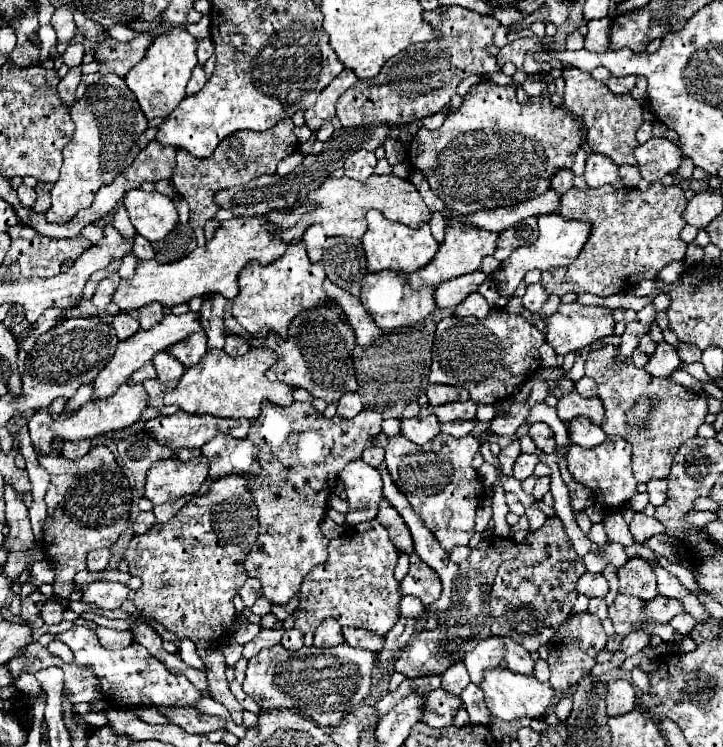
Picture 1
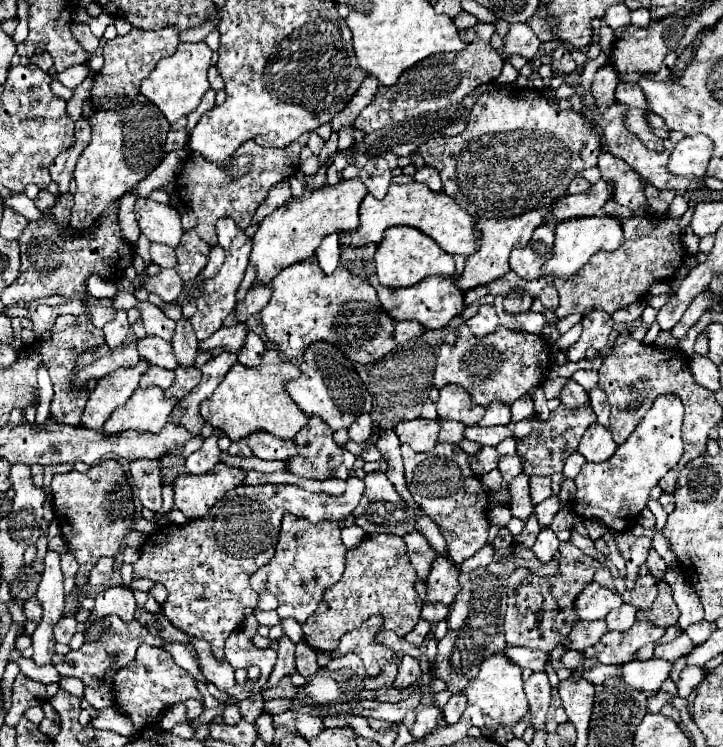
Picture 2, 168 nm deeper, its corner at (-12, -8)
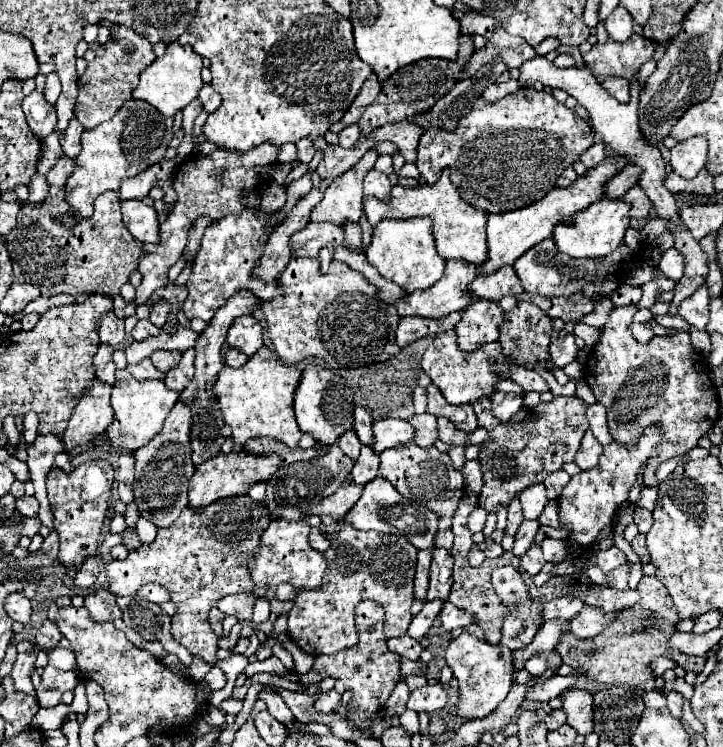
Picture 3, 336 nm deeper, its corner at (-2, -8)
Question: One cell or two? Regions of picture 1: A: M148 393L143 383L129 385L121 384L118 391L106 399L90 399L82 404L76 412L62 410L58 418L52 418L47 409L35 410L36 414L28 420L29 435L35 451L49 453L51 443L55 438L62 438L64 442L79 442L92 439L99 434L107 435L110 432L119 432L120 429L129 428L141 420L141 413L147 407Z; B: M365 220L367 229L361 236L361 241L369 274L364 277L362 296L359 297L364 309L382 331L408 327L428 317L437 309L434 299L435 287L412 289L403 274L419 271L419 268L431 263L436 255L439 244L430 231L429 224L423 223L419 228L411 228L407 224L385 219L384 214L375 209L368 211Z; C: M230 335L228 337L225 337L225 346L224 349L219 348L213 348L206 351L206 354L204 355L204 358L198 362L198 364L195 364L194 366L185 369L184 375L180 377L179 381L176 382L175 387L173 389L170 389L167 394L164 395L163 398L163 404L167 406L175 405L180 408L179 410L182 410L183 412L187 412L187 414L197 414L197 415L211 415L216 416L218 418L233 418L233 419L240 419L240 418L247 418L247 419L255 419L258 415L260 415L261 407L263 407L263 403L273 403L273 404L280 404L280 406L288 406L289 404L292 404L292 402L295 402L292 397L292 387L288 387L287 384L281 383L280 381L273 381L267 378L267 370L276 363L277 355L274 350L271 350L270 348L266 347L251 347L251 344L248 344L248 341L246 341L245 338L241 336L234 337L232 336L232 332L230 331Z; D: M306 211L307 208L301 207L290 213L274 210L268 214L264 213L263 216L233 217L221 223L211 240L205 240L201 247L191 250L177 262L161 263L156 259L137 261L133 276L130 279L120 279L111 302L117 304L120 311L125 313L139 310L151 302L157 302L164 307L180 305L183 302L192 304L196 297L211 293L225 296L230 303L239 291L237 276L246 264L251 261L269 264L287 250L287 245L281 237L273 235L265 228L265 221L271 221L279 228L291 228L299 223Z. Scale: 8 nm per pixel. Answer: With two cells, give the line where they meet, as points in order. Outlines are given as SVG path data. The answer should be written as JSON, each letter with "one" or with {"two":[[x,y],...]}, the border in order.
{"A":"one","B":{"two":[[369,273],[381,270],[397,270],[402,274]]},"C":{"two":[[251,347],[237,357],[231,357],[223,351]]},"D":"one"}

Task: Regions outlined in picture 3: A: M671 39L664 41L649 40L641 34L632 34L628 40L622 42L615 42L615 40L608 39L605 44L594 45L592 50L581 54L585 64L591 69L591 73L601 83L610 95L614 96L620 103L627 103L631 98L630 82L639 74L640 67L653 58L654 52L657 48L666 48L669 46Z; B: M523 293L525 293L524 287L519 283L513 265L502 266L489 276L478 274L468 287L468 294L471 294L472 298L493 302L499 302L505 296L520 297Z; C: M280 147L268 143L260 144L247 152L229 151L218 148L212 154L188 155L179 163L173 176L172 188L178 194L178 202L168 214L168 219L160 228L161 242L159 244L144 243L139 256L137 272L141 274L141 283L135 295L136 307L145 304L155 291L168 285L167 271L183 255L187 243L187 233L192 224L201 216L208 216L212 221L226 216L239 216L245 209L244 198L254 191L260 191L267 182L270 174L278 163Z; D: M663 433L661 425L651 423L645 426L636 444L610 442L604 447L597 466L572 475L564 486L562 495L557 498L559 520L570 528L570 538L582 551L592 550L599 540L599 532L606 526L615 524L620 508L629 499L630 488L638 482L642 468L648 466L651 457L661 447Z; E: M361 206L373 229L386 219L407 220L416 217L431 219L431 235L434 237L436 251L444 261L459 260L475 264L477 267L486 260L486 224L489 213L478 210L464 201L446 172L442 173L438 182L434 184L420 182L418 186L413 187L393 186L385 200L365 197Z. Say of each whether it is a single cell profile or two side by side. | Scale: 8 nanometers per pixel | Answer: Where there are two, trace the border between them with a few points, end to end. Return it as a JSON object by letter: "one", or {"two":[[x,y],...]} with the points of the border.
{"A":{"two":[[600,82],[607,76],[619,76],[629,82]]},"B":"one","C":"one","D":"one","E":"one"}

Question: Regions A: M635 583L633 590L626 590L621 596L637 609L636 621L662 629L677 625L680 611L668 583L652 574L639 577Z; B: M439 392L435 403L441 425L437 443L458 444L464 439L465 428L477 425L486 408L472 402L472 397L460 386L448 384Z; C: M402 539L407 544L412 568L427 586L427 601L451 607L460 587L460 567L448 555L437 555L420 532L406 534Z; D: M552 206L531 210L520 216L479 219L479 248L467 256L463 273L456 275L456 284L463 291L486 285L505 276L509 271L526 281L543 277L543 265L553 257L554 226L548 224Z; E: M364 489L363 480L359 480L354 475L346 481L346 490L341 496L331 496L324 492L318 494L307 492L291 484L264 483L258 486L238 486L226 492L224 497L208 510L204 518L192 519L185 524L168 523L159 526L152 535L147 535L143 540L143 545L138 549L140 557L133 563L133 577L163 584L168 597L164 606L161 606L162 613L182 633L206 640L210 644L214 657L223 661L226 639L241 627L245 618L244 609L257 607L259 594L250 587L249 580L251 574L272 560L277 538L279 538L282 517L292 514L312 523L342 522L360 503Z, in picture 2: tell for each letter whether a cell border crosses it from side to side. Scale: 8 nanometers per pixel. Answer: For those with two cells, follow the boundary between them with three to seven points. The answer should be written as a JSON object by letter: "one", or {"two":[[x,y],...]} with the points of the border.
{"A":{"two":[[657,579],[655,597],[646,607],[637,609]]},"B":{"two":[[439,420],[454,419],[461,421],[466,427]]},"C":{"two":[[437,555],[432,561],[425,583]]},"D":{"two":[[547,224],[541,225],[524,247],[518,247],[508,256],[511,270]]},"E":"one"}

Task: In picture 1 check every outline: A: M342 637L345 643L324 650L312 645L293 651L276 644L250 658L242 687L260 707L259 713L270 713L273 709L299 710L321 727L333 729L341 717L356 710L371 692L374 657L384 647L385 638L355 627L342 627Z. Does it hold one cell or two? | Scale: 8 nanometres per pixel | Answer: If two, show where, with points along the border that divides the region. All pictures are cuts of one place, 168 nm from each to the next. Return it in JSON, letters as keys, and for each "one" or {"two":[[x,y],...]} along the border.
{"A":{"two":[[345,643],[372,650],[375,653]]}}

